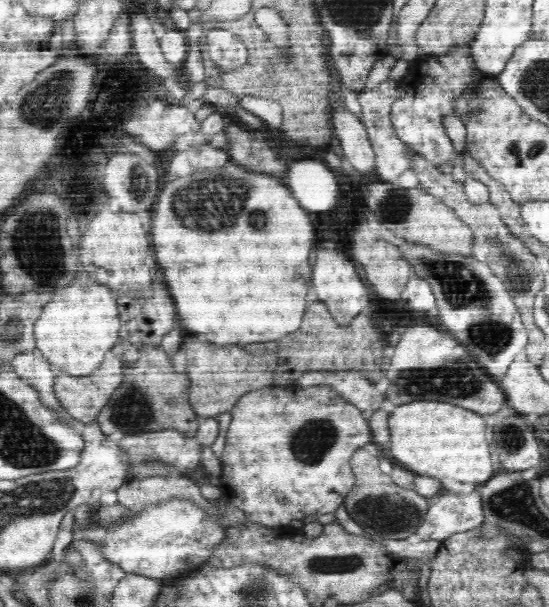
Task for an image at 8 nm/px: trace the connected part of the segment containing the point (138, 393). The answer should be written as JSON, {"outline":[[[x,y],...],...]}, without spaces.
{"outline":[[[142,345],[139,350],[140,358],[134,362],[123,363],[124,380],[117,387],[116,392],[108,399],[108,402],[101,408],[97,421],[102,432],[112,438],[124,438],[131,434],[142,434],[146,431],[160,431],[162,429],[178,429],[181,433],[187,434],[189,438],[195,436],[199,427],[195,418],[197,414],[192,409],[189,401],[190,382],[185,373],[177,372],[174,363],[169,358],[167,351],[161,346]]]}

